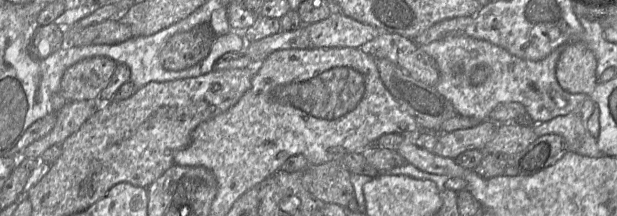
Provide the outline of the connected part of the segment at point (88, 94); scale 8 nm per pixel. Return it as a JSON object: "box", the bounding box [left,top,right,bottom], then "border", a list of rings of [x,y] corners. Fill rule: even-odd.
{"box":[60,56,117,101],"border":[[[104,56],[83,59],[65,70],[60,92],[67,101],[98,101],[100,92],[108,85],[117,64]]]}

